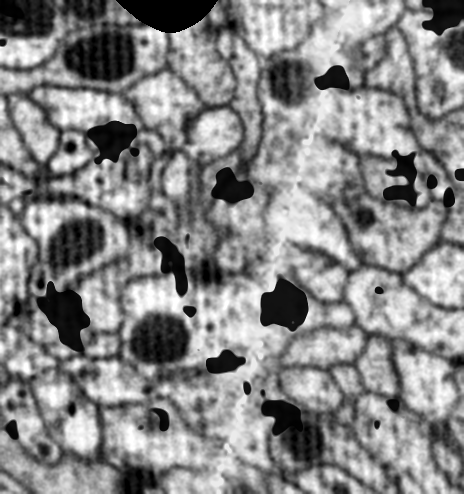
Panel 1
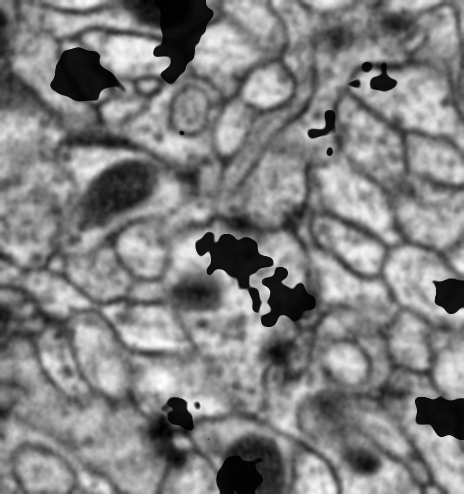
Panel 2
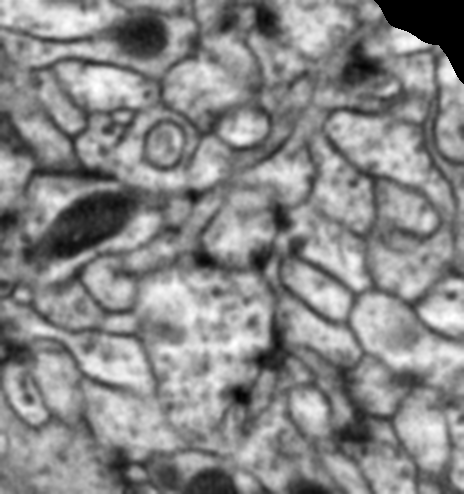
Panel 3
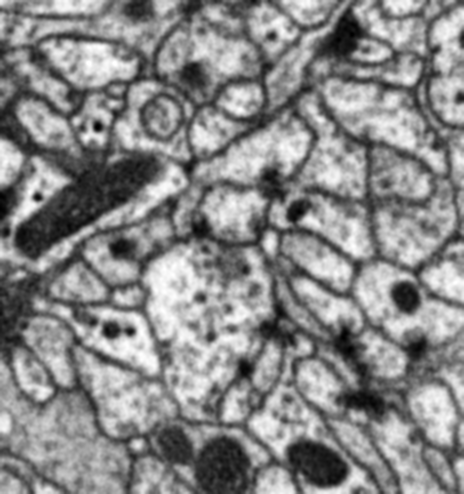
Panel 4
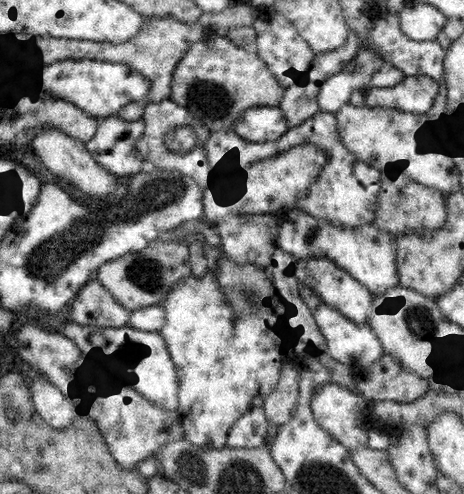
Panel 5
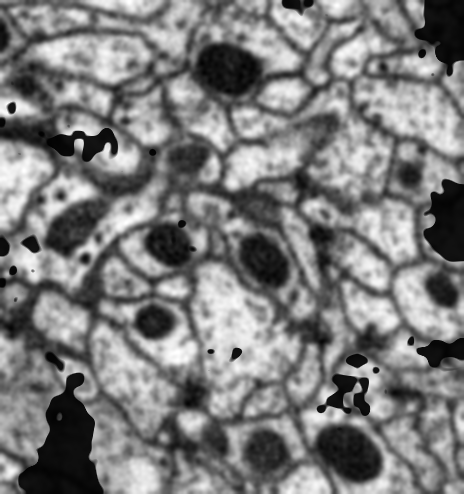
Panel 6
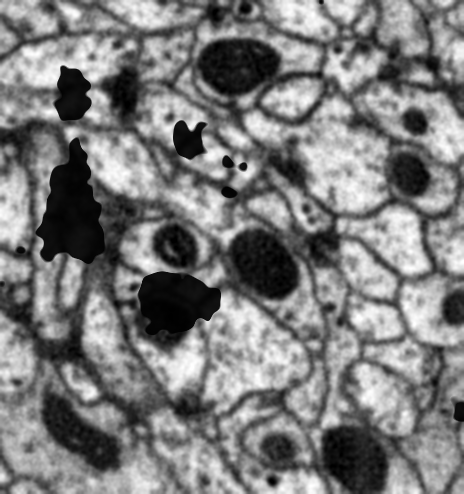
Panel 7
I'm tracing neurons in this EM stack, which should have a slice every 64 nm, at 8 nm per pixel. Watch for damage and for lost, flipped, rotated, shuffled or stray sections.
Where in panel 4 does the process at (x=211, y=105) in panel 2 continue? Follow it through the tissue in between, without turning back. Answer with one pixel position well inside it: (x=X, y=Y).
(x=128, y=133)

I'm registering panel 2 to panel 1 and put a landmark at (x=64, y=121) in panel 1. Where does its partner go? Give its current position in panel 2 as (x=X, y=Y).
(x=115, y=66)

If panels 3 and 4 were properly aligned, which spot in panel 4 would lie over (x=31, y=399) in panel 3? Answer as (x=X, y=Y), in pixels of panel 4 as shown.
(x=35, y=377)

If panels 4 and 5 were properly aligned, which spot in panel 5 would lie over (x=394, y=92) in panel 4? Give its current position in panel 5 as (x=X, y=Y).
(x=409, y=116)

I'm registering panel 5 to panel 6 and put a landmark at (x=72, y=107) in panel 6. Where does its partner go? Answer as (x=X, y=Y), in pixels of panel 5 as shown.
(x=56, y=136)

